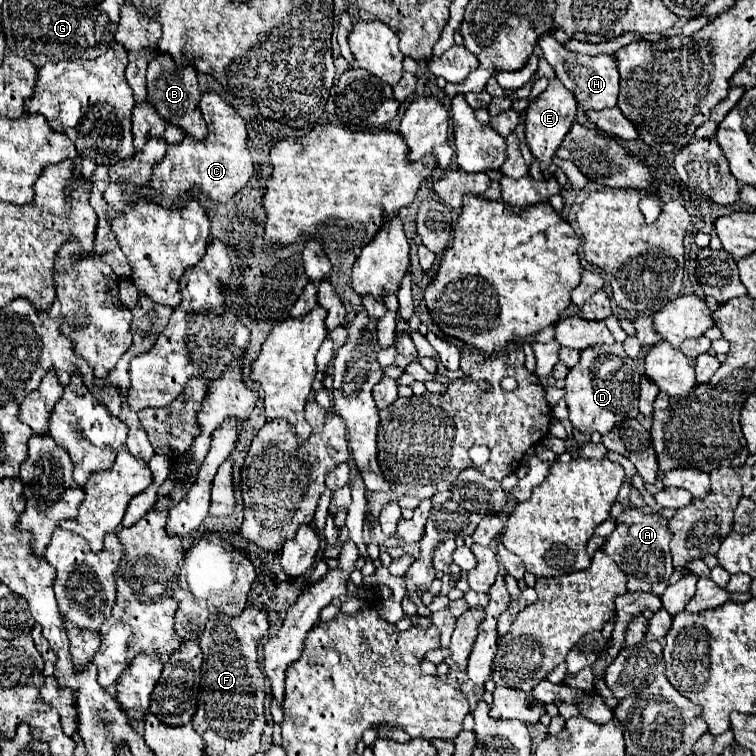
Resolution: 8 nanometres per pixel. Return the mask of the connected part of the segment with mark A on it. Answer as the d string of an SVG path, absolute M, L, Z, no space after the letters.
M630 506L632 510L624 510L622 516L618 516L618 524L616 524L616 530L606 538L606 544L602 546L602 550L606 554L610 554L610 558L624 570L624 574L628 576L628 592L650 592L650 588L656 584L656 582L666 582L674 568L672 568L672 560L670 560L670 532L668 532L668 520L664 516L660 516L658 512L654 514L644 514L640 508L634 510L634 506Z

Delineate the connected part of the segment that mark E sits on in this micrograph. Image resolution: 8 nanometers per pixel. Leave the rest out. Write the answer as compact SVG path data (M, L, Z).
M558 78L550 80L548 88L528 106L528 110L526 110L526 142L528 142L528 148L534 154L534 158L540 162L540 170L546 170L552 164L556 148L568 134L574 118L576 118L574 94L570 90L566 90Z

